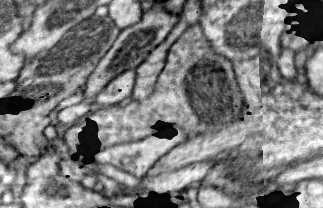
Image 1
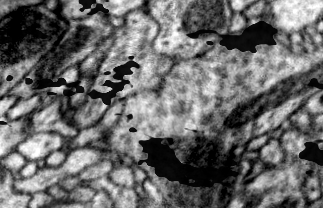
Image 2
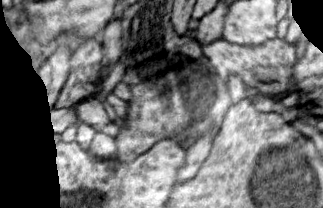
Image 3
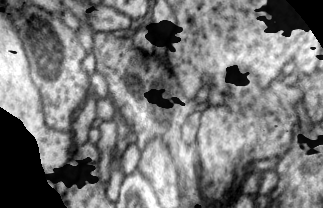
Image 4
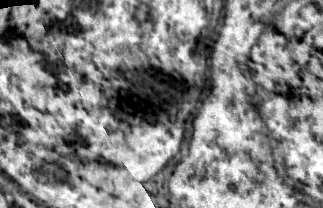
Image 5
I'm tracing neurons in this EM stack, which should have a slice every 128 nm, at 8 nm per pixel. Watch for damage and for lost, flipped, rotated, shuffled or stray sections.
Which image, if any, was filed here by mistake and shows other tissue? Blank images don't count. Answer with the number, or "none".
5

